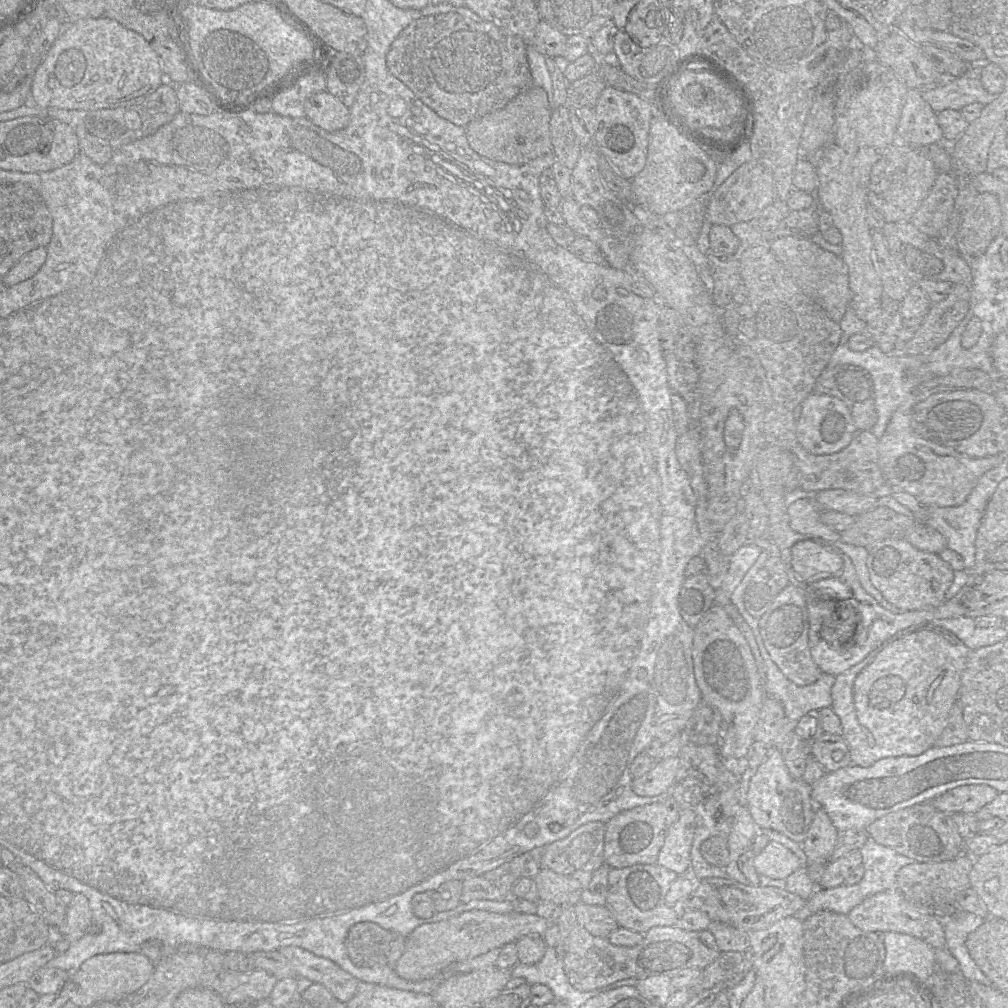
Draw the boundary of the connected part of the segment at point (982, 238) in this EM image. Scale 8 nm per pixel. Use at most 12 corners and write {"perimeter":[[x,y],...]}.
{"perimeter":[[980,193],[963,217],[958,251],[969,261],[1002,233],[1000,196]]}

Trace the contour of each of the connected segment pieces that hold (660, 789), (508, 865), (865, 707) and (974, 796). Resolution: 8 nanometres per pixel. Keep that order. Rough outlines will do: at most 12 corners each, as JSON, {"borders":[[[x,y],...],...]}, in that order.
{"borders":[[[682,759],[659,760],[648,773],[633,781],[640,796],[670,792]],[[539,846],[482,876],[511,894],[521,878],[542,869],[546,846]],[[911,626],[833,688],[857,765],[935,746],[971,650]],[[986,784],[962,785],[928,803],[948,814],[975,815],[999,792]]]}

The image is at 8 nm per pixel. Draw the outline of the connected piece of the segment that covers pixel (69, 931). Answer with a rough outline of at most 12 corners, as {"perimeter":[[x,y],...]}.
{"perimeter":[[74,894],[58,933],[70,943],[92,925],[84,894]]}

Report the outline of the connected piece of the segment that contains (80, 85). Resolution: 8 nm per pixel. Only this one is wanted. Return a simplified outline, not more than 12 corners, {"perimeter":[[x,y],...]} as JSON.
{"perimeter":[[111,18],[64,24],[37,67],[43,109],[130,106],[167,82]]}

